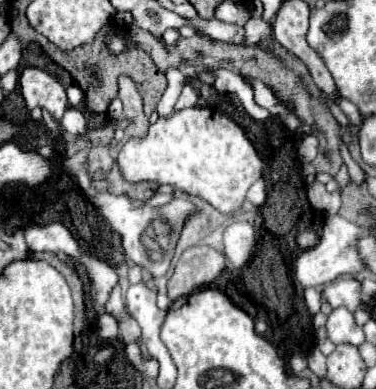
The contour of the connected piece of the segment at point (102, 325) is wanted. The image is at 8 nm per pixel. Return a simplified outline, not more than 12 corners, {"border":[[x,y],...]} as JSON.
{"border":[[109,313],[99,315],[101,339],[121,339],[117,321]]}

